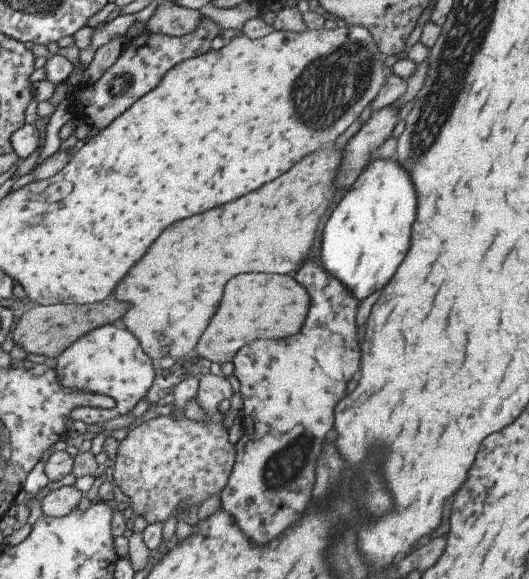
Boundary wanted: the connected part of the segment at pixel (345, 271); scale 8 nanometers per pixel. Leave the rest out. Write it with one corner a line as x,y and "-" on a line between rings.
375,156
341,198
341,202
335,206
331,218
323,228
321,260
325,270
331,272
331,277
341,281
356,299
363,300
373,292
381,290
383,286
389,284
389,280
393,278
395,270
399,268
399,264
403,262
409,250
411,244
409,238
411,238
411,226
415,222
415,214
417,214
417,194
413,180
409,178
409,174
405,174
405,168
395,160
395,156
391,159

